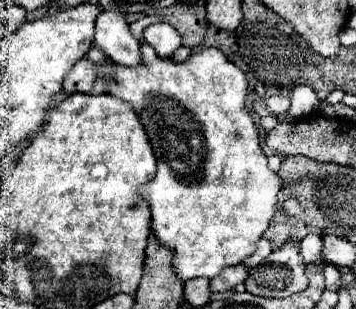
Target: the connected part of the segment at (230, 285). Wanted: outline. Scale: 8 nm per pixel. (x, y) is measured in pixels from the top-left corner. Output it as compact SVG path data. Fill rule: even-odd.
M234 265L234 267L224 269L218 277L214 277L214 279L210 281L210 287L212 287L214 293L216 293L216 291L230 291L230 289L234 289L234 285L244 283L246 279L248 279L248 267L244 267L244 265Z

